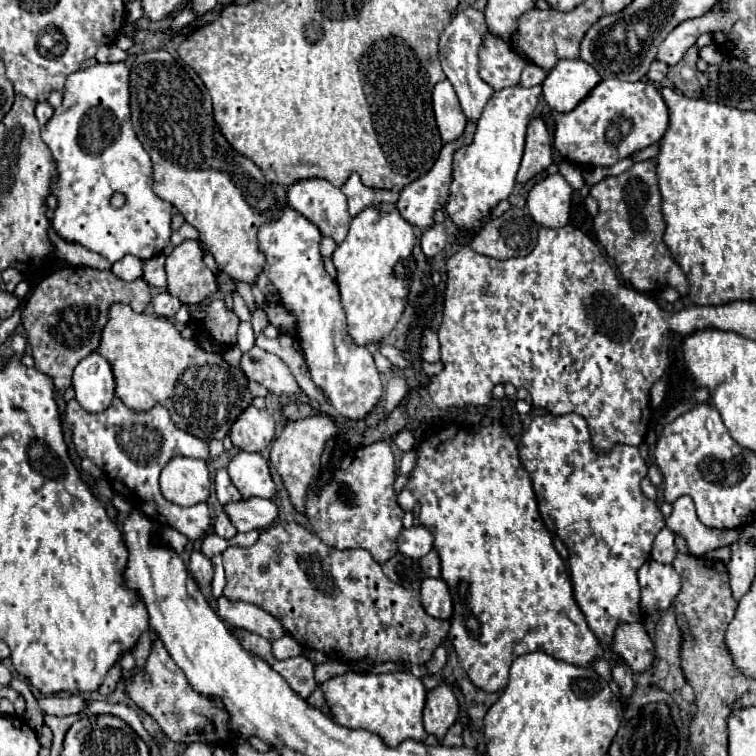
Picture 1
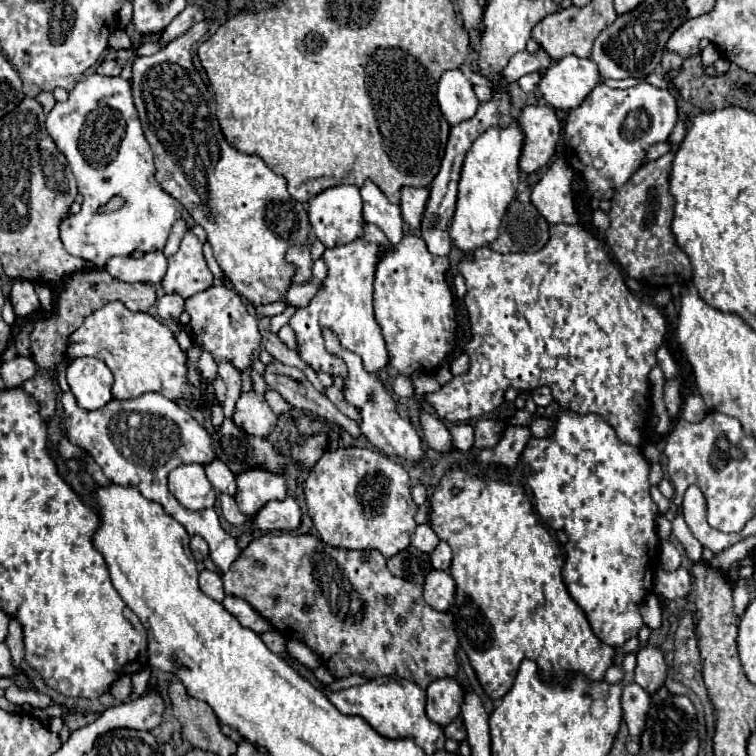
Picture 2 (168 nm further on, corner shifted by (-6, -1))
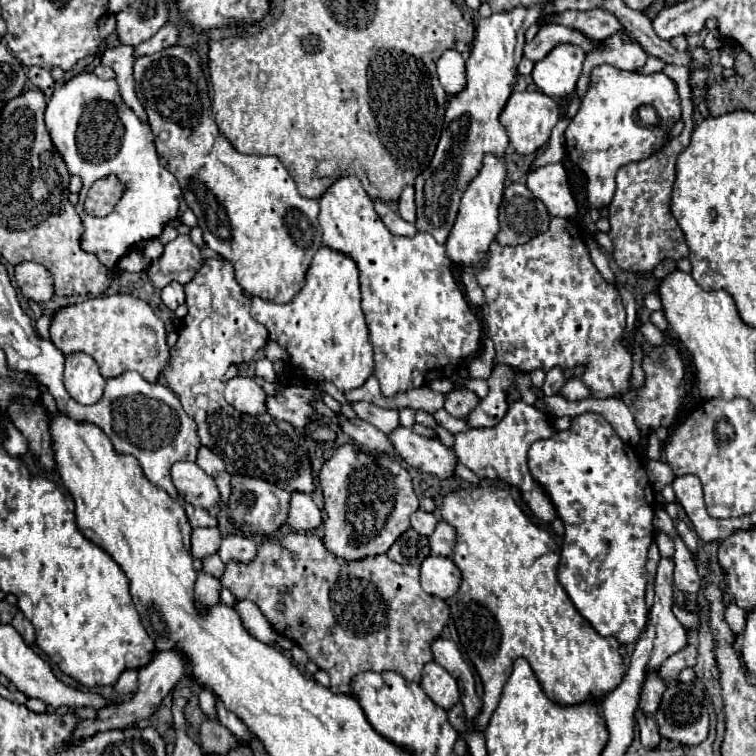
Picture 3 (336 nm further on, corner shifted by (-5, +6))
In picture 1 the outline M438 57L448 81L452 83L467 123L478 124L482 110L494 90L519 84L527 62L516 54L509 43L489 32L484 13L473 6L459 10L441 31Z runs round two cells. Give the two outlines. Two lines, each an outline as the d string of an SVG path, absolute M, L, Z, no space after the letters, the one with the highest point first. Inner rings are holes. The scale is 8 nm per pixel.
M470 6L453 14L452 21L441 31L438 45L438 57L442 70L455 89L467 123L475 125L478 124L482 110L495 90L479 76L478 46L486 33L489 33L489 30L484 13Z
M486 33L478 46L479 76L496 91L519 84L527 62L509 43L494 33Z

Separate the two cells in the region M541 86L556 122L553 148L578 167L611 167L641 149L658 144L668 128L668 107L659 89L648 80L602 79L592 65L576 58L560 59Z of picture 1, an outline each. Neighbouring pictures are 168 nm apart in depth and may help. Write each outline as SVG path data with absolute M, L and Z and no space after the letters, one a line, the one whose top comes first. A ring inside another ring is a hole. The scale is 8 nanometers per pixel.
M560 59L541 85L542 96L553 113L569 113L602 80L598 71L582 59Z
M603 79L590 95L569 113L554 113L553 148L578 167L611 167L641 149L658 144L668 128L668 107L659 89L648 80L636 82Z

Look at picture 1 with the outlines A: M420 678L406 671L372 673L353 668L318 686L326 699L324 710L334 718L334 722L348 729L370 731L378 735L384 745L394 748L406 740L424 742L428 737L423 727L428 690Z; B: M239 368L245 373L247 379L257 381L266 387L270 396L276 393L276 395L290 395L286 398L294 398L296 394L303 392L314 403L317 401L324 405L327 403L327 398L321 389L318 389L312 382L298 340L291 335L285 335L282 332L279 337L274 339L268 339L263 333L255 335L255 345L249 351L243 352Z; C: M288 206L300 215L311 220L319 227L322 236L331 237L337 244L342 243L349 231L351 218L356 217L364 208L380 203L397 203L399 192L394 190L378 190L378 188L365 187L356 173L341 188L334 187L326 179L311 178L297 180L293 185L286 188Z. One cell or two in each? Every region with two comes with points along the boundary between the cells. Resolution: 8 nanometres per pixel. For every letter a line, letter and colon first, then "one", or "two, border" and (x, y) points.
A: one
B: two, border (255, 344), (275, 354), (287, 366), (301, 391)
C: two, border (341, 188), (341, 192), (346, 197), (347, 213), (351, 217)

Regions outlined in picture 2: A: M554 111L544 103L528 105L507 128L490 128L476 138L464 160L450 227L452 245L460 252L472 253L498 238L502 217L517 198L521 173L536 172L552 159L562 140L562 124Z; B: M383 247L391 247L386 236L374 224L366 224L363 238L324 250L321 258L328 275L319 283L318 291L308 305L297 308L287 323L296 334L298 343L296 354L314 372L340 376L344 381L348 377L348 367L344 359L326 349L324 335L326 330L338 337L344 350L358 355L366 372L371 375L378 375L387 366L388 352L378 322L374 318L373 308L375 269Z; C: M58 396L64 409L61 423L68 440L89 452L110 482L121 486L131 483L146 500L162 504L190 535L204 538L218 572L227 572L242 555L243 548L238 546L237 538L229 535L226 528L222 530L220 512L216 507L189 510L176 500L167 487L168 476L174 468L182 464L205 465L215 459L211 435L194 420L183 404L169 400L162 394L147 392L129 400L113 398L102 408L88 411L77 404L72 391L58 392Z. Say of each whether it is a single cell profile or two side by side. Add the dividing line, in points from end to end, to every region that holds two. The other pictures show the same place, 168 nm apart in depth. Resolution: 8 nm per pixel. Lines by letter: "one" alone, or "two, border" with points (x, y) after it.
A: two, border (515, 119), (523, 135), (518, 158), (518, 167), (522, 171)
B: one
C: one

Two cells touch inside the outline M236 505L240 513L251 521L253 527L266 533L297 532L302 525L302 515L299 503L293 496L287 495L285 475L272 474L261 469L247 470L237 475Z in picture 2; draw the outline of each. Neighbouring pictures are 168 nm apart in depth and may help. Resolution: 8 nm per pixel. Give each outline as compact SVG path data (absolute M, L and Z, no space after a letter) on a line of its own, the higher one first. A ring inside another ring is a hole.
M261 469L247 470L237 475L236 505L240 513L251 521L268 502L284 500L287 496L285 475Z
M293 496L268 502L251 520L253 527L266 533L297 532L302 525L299 503Z

